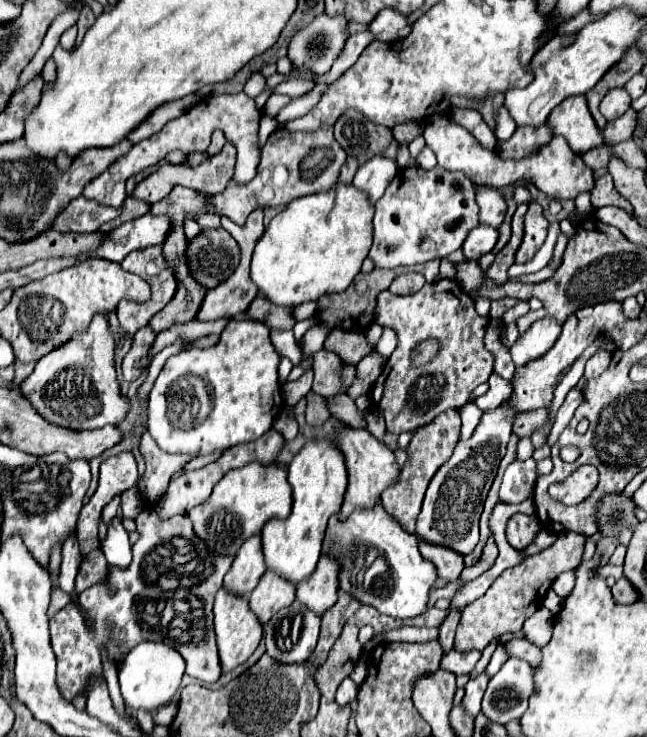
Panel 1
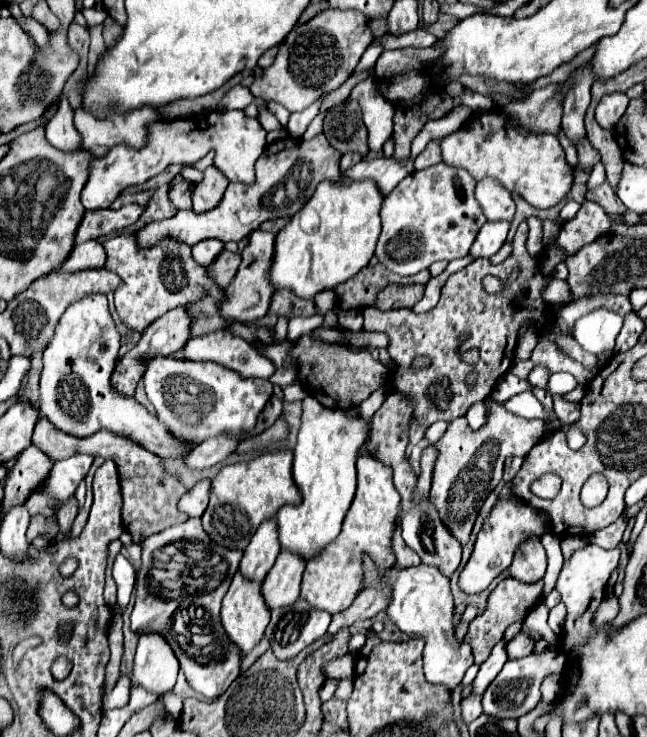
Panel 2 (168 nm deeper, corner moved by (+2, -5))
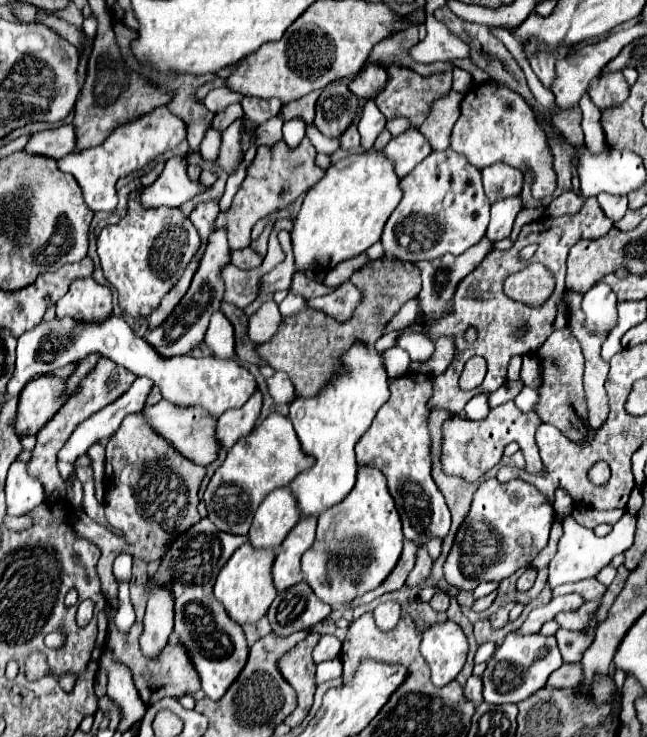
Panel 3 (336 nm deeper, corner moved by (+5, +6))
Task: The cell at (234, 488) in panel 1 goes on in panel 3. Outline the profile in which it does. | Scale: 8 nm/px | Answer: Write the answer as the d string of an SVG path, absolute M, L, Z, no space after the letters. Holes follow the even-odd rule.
M271 413L261 425L231 447L223 465L211 477L205 491L209 519L225 533L247 535L259 503L273 489L289 485L301 471L309 469L315 463L313 459L315 457L307 457L307 453L299 449L299 439L295 437L291 421L279 413Z

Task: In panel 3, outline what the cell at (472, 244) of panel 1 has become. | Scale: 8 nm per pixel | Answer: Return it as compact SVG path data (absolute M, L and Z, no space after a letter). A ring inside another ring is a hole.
M515 195L515 197L507 197L503 201L497 201L491 205L491 223L489 223L489 229L487 229L487 237L495 243L499 239L507 239L511 229L513 229L513 223L515 223L515 217L517 213L521 211L521 197Z

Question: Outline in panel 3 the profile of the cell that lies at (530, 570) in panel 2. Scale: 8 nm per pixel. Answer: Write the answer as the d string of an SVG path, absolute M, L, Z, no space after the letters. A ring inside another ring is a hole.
M529 567L529 569L517 579L517 591L527 591L527 589L531 589L533 583L535 583L535 577L537 577L537 569Z

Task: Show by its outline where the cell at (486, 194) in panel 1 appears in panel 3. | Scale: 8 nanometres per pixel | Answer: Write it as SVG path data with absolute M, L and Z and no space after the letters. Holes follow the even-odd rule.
M495 163L491 167L485 167L481 173L483 173L485 195L491 203L495 203L503 197L513 197L513 195L521 193L521 187L523 187L521 169L515 169L505 163Z

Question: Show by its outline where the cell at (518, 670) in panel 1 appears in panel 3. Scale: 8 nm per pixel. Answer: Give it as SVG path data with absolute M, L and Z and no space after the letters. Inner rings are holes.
M507 633L503 645L487 661L483 673L483 699L487 703L519 703L531 697L537 689L545 687L549 675L563 665L555 637L545 635L519 635Z

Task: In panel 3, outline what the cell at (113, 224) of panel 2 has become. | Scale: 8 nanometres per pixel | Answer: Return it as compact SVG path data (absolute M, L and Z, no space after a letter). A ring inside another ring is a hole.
M173 155L167 159L163 173L159 179L141 191L141 203L145 207L179 207L203 193L207 187L199 181L191 181L187 175L187 159L181 155Z

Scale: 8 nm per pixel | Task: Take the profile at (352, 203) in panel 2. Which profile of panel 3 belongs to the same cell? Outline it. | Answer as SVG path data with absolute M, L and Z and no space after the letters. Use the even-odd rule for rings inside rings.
M371 149L331 165L323 179L309 189L291 231L297 269L305 273L309 265L321 265L327 271L345 259L365 253L381 239L383 225L399 205L401 193L399 177L383 151Z

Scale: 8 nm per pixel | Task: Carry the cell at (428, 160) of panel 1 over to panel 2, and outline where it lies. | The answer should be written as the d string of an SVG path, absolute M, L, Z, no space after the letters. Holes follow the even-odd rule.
M432 140L432 142L428 142L426 150L420 156L414 158L414 168L416 170L422 170L422 168L428 168L428 166L438 164L440 160L442 160L440 158L440 144L438 144L438 140Z

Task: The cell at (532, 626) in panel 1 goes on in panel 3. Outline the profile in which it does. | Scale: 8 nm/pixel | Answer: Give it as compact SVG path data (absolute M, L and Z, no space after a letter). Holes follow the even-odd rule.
M595 578L585 579L577 583L564 584L552 590L552 597L577 592L581 594L585 601L602 598L607 591L607 587L599 583Z

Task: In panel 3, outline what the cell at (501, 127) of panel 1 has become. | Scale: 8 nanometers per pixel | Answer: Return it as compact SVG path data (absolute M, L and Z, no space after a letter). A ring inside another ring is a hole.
M453 69L453 89L459 93L465 93L471 83L471 75L463 69Z

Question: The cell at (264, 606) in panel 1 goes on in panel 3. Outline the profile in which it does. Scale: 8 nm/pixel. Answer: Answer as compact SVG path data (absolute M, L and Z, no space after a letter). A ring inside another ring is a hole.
M303 517L287 535L287 539L279 545L277 557L273 563L273 581L277 591L285 591L291 585L303 579L301 573L301 555L313 545L315 541L315 517Z

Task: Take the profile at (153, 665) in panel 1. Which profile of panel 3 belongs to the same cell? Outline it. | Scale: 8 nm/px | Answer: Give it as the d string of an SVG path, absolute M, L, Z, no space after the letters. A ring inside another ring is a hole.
M155 585L149 593L147 611L143 617L145 631L139 639L145 657L155 657L169 641L169 635L173 631L173 605L175 597L171 589Z

